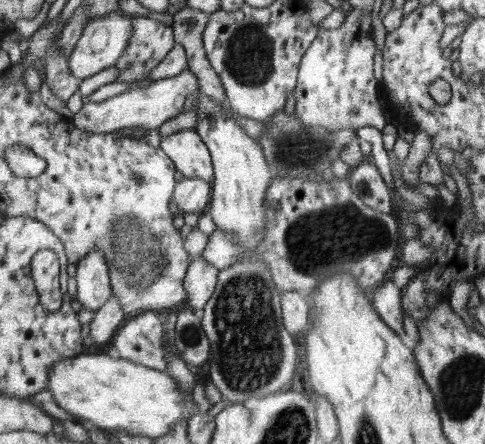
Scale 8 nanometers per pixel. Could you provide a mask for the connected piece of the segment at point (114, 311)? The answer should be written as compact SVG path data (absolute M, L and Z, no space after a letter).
M115 294L114 298L110 298L100 310L96 310L94 318L90 325L90 337L96 345L104 345L112 339L114 331L120 327L120 321L124 319L122 315L121 299Z

